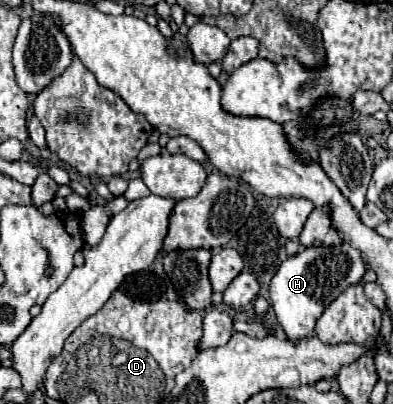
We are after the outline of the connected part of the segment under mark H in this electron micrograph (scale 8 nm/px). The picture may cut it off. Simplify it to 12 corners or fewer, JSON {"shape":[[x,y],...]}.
{"shape":[[347,242],[301,248],[269,286],[287,340],[313,336],[365,264]]}

